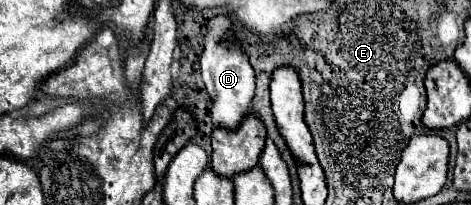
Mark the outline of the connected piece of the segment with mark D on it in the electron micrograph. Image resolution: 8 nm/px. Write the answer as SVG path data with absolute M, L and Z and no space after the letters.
M214 16L208 22L208 34L204 42L204 52L200 56L202 80L212 98L212 120L216 126L236 130L242 118L250 112L254 98L254 70L248 62L246 52L234 42L232 22L226 16Z

